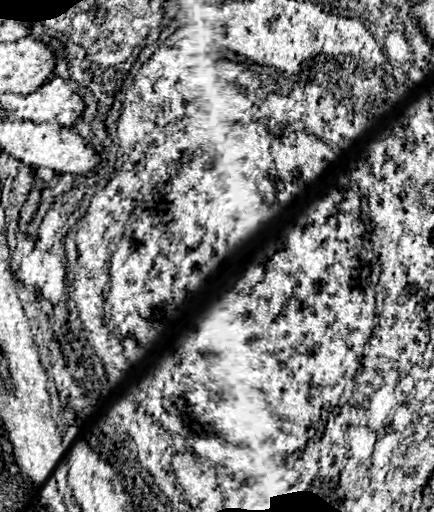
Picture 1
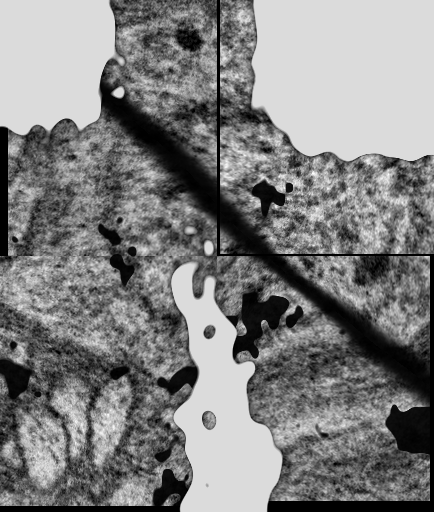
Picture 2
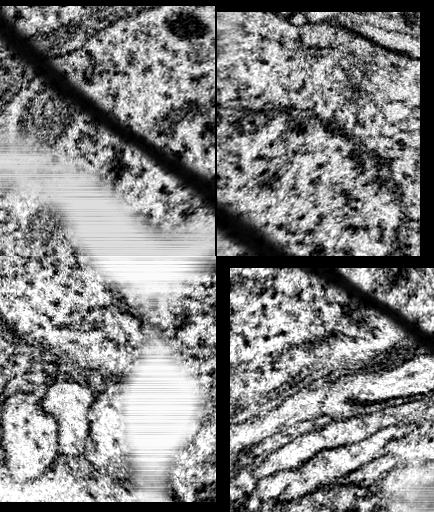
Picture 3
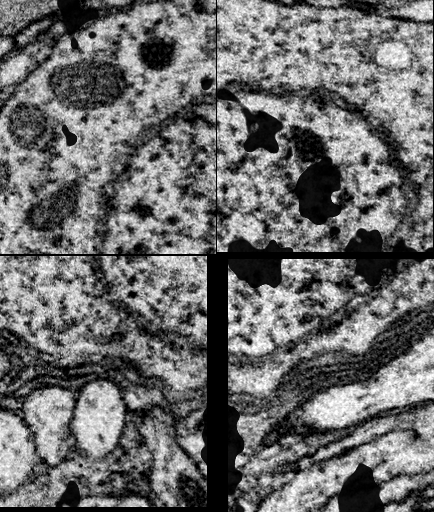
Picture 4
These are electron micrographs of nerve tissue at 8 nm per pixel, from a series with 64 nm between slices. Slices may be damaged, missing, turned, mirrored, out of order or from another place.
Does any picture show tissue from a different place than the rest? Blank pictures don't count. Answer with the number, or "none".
none

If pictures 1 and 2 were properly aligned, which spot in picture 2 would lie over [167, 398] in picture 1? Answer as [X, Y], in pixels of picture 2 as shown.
[355, 285]

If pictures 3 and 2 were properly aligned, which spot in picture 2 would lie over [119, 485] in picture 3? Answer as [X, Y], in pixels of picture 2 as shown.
[112, 481]

